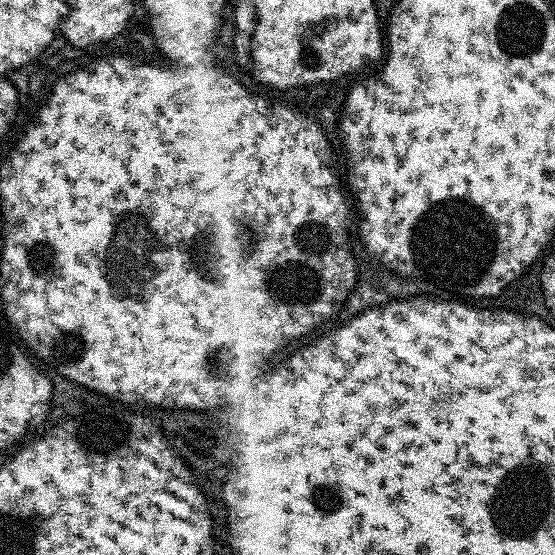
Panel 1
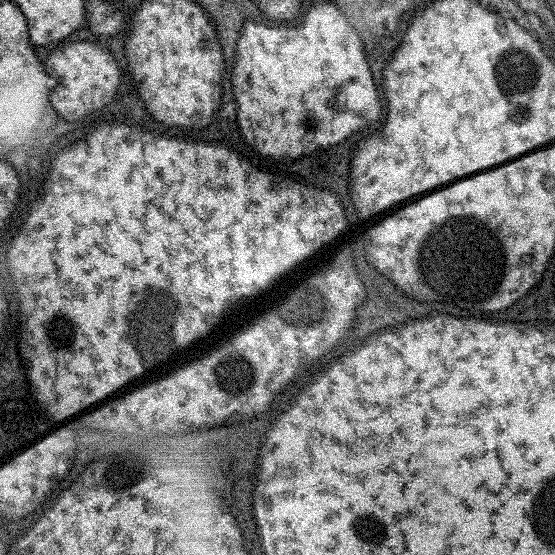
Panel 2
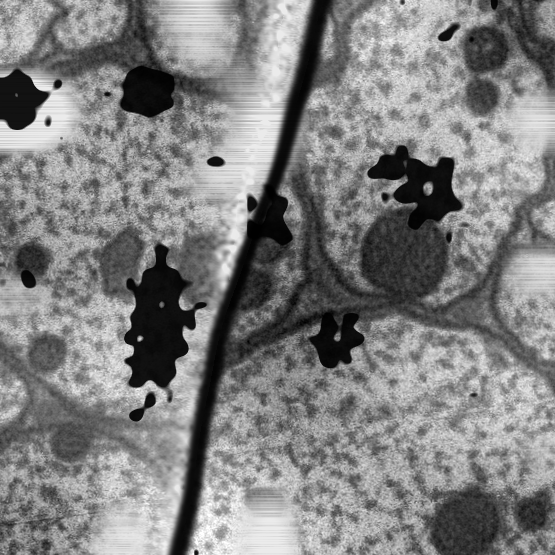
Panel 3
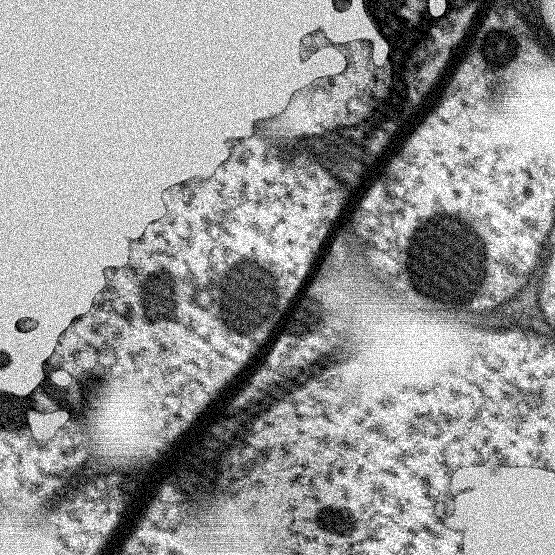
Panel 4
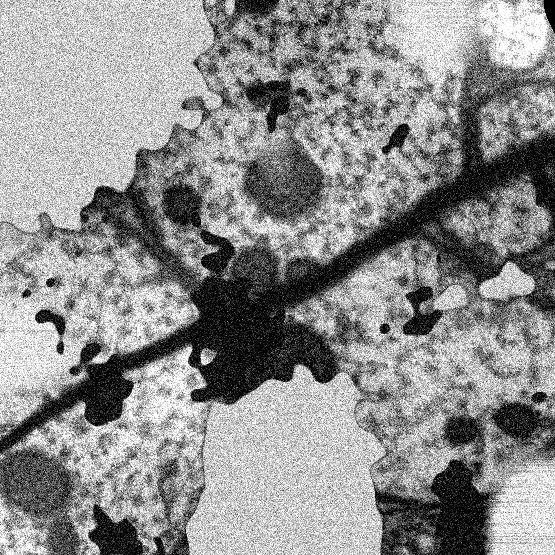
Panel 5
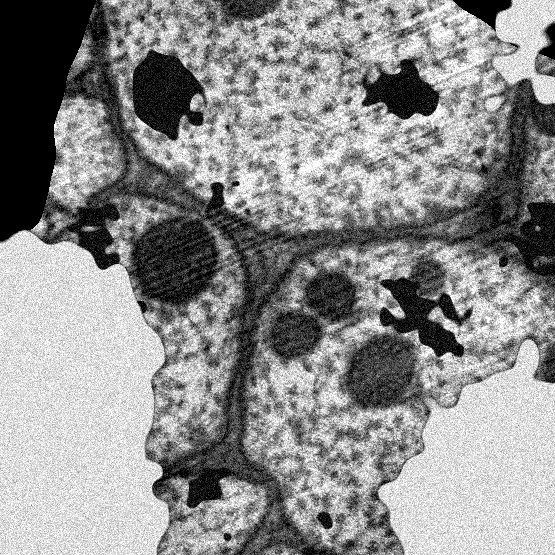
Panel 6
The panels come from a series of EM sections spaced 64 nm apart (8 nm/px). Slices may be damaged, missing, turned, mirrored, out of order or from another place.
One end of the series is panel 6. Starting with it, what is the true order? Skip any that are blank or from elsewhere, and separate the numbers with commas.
6, 5, 4, 3, 2, 1

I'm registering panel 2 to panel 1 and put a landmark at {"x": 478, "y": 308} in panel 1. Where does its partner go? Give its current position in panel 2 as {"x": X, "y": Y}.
{"x": 497, "y": 324}

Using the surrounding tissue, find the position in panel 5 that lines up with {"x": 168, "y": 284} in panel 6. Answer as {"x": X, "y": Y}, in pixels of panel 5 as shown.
{"x": 314, "y": 353}

